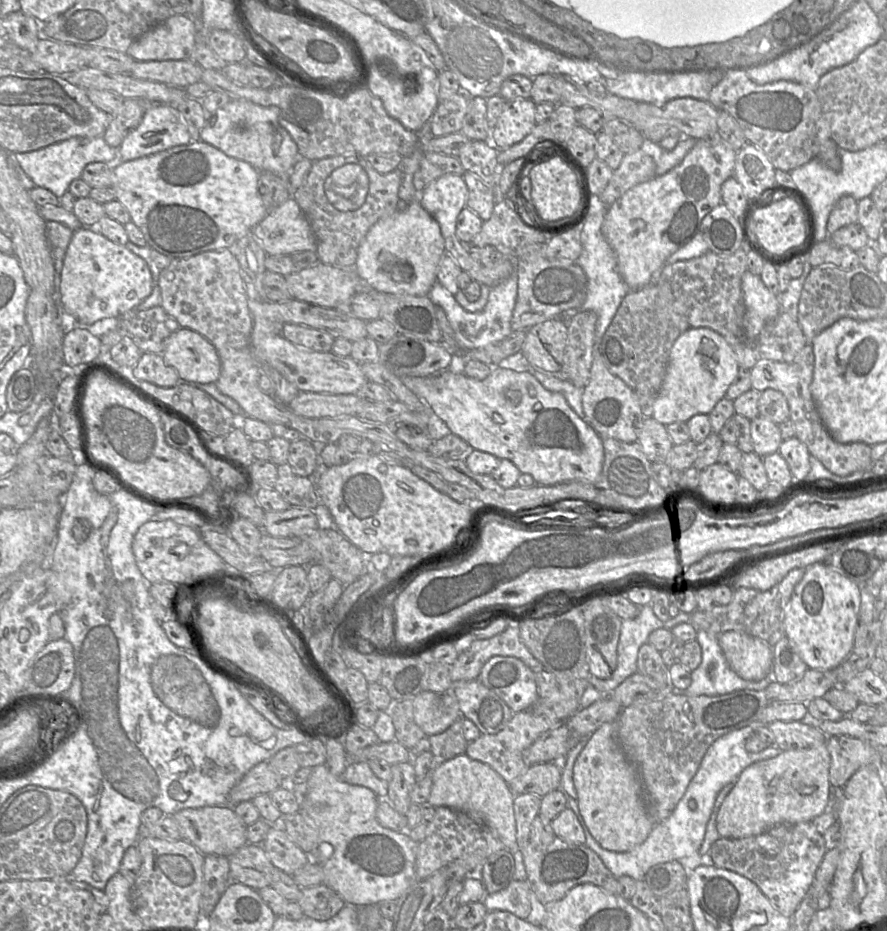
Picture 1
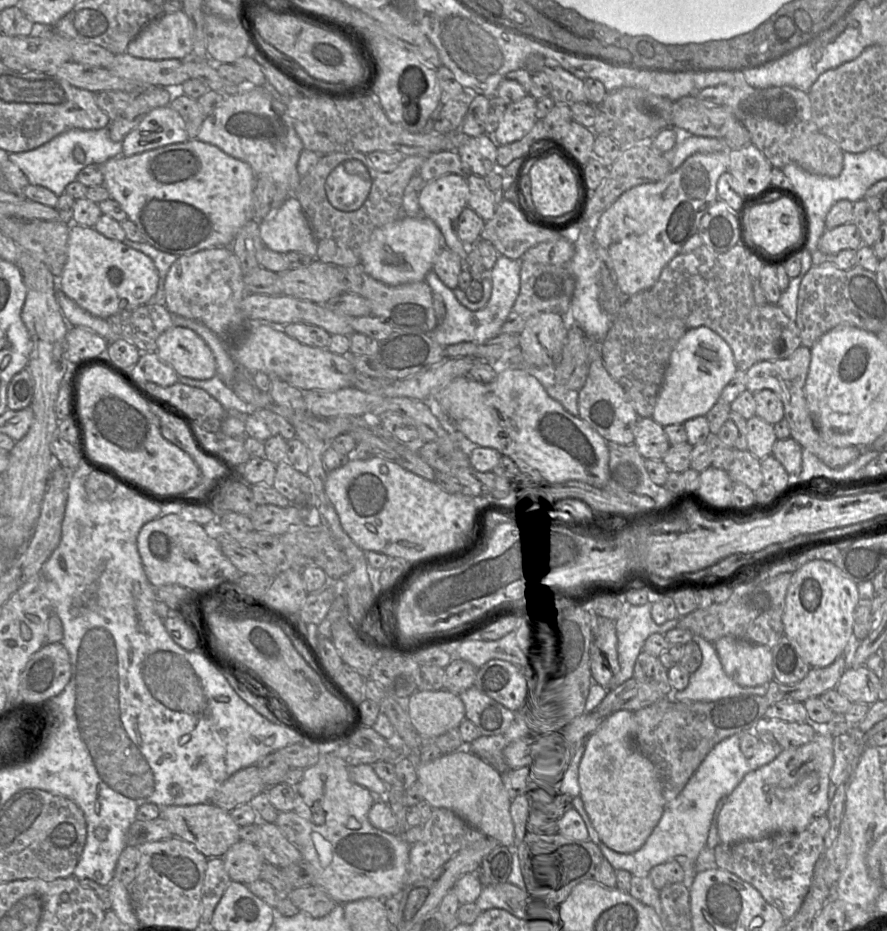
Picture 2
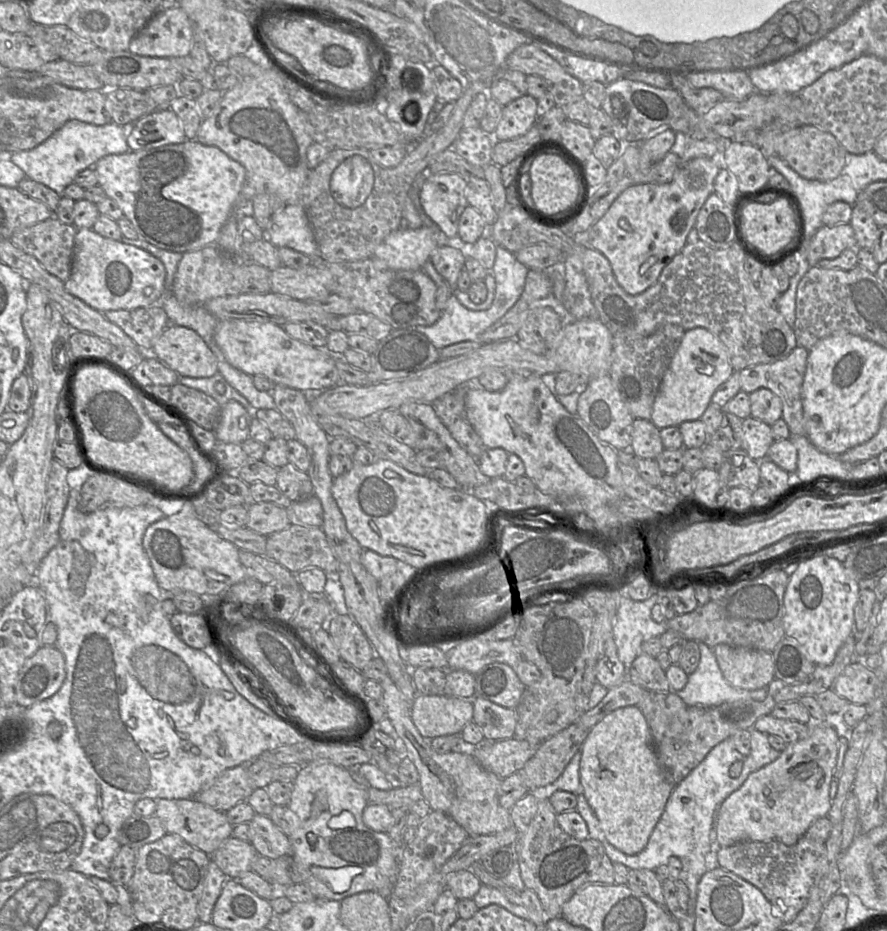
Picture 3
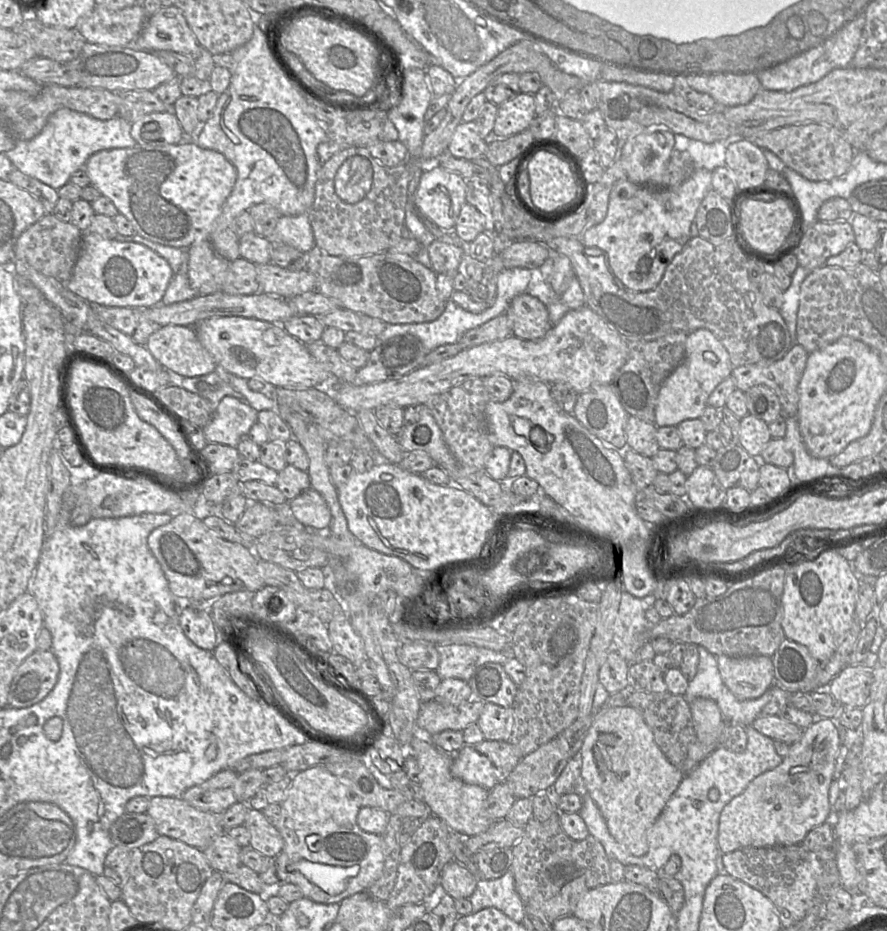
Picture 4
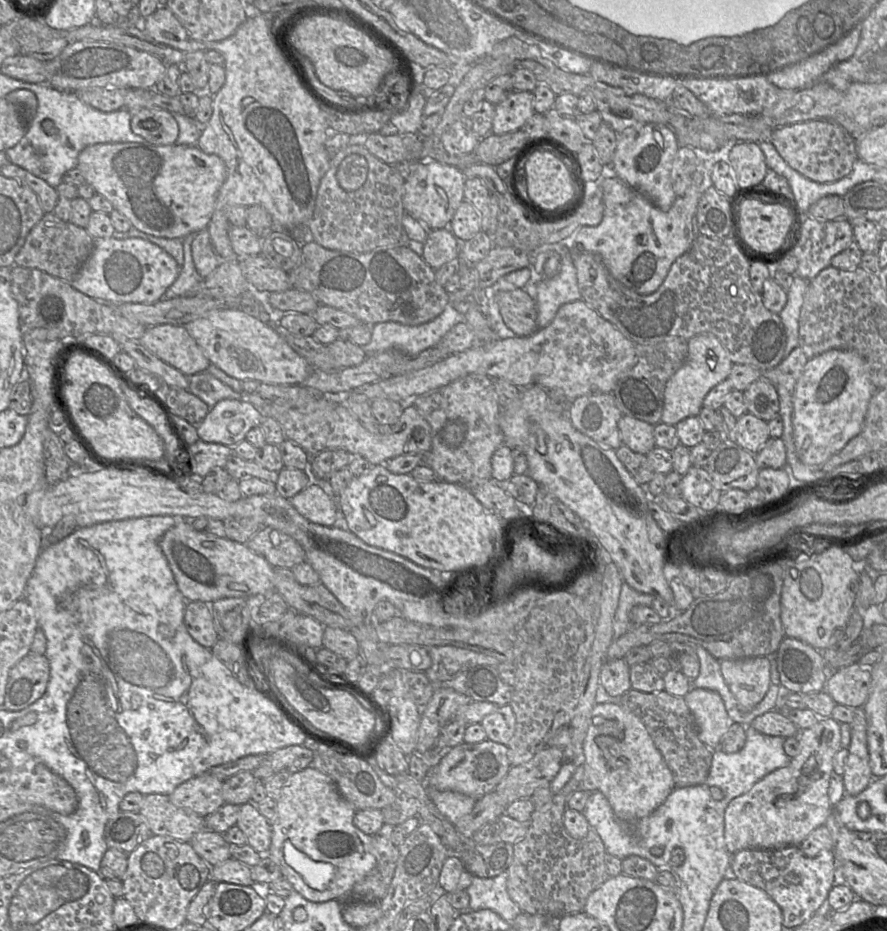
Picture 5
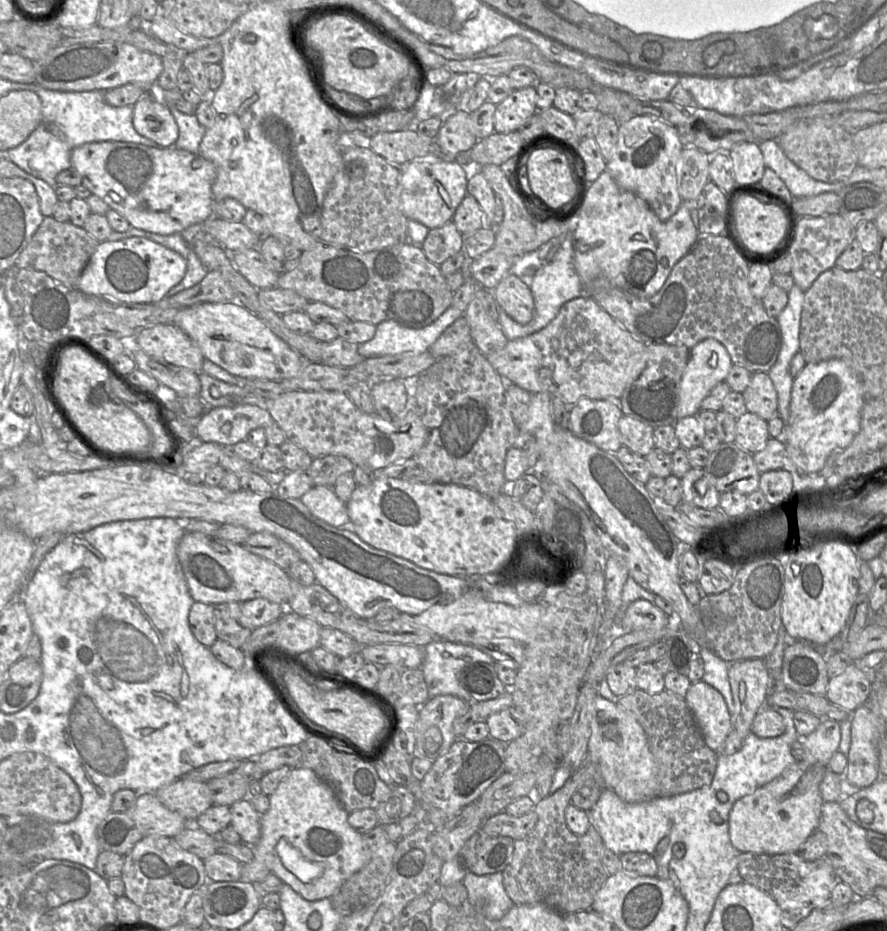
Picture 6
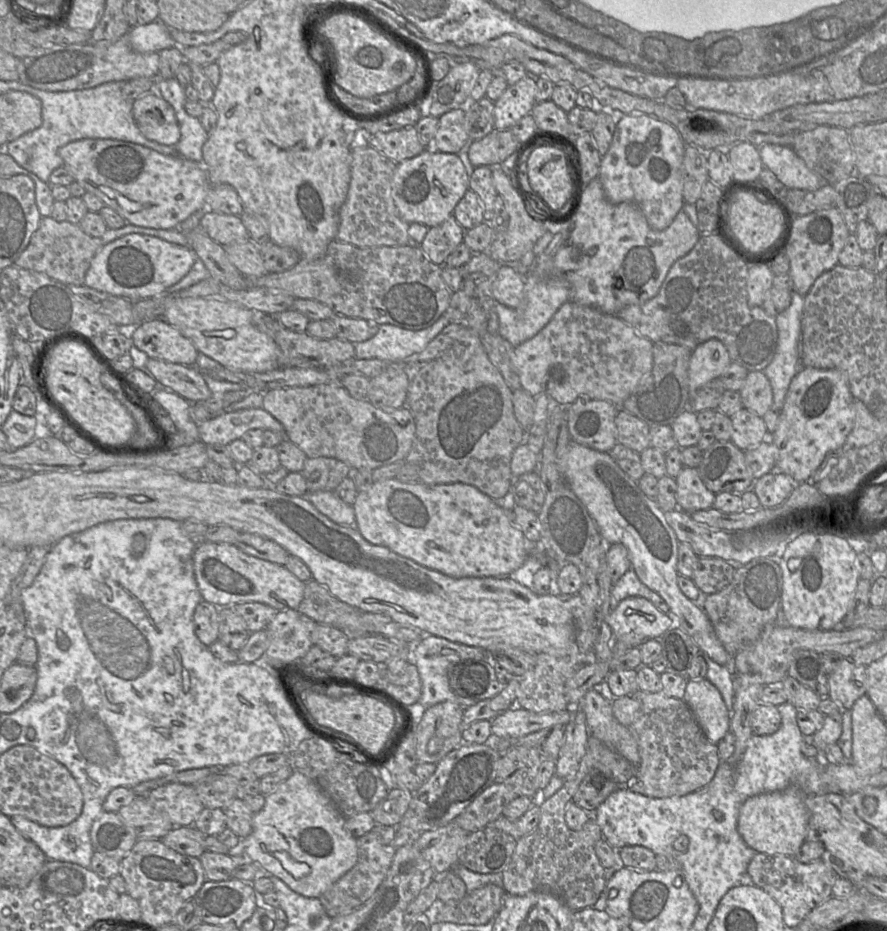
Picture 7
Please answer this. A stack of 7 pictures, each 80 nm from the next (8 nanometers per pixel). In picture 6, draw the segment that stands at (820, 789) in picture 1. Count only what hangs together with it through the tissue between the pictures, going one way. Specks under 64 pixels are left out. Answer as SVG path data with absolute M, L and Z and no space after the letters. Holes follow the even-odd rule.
M823 718L821 724L814 732L800 738L805 750L805 756L802 760L796 761L778 778L734 803L728 818L729 837L733 847L740 853L748 852L767 855L797 853L800 846L817 830L821 817L821 808L824 803L819 786L829 768L831 757L839 750L841 739L840 723Z

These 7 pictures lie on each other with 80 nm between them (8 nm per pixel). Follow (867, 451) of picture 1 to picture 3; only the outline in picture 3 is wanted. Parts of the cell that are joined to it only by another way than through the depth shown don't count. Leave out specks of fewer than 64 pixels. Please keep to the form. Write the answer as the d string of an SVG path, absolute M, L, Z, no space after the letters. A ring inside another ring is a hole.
M796 346L783 359L747 367L739 372L741 390L750 394L759 388L766 388L779 397L782 403L782 418L791 435L805 435L805 422L802 406L802 385L807 366L809 350Z

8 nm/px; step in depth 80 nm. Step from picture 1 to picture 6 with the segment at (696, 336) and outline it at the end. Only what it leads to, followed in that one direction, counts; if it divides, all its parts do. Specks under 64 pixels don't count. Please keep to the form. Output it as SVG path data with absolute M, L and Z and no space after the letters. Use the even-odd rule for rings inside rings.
M707 338L690 349L690 358L680 383L679 402L676 407L676 420L696 416L701 410L701 402L709 392L726 377L732 367L730 355L718 340Z

